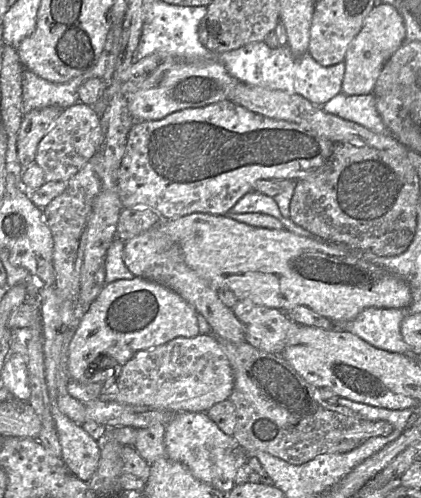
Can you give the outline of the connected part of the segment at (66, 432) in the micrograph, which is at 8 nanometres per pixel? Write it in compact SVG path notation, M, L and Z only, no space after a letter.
M57 396L52 415L62 447L62 460L76 477L88 482L98 467L100 442L91 438L80 425L60 411Z

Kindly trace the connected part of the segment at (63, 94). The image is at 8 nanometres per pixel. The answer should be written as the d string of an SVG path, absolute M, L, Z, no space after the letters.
M23 69L22 114L50 106L65 110L77 104L79 102L78 89L84 81L83 78L74 78L65 83L53 83L30 70Z

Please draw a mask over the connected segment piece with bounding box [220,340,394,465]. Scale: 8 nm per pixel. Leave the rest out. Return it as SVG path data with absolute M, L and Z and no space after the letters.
M220 340L220 345L234 374L234 386L228 398L236 410L232 437L245 452L262 451L290 464L301 465L321 454L350 452L369 438L388 436L394 431L387 421L368 420L348 407L323 400L318 388L305 381L282 355L258 350L246 341L232 343Z

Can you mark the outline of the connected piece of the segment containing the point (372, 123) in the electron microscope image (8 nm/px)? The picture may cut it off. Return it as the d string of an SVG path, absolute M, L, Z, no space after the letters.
M340 92L319 107L329 114L357 123L375 133L389 134L376 109L376 97L372 93L346 95Z

